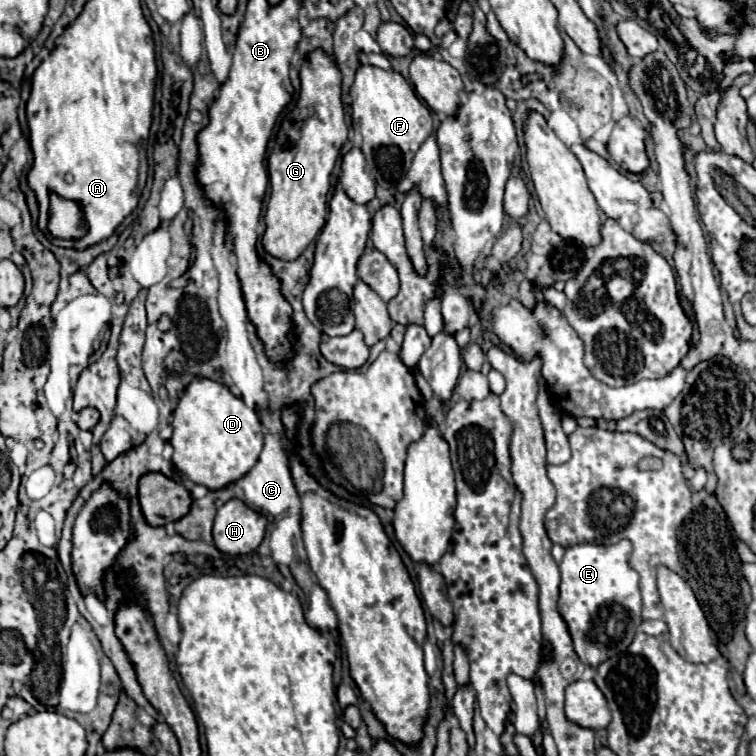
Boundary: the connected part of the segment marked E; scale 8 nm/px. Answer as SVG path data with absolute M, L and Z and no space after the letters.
M628 540L616 546L576 544L566 550L560 562L560 598L558 610L568 626L578 658L596 668L600 662L624 652L638 626L642 624L642 598L638 574L628 566L632 544Z

